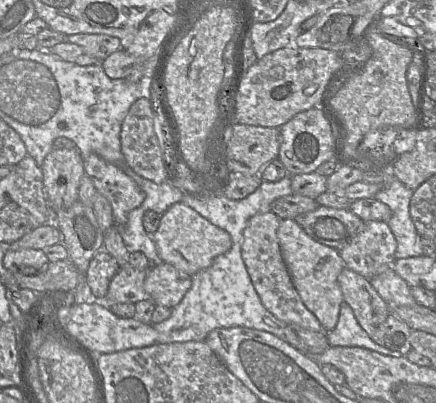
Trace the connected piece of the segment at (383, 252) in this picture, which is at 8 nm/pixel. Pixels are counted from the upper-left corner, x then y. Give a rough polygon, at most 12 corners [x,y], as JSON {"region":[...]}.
{"region":[[365,222],[339,253],[371,281],[393,267],[397,241],[388,224]]}

